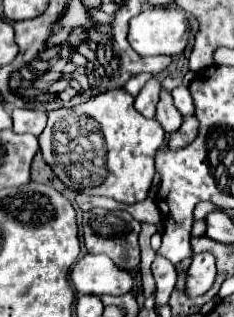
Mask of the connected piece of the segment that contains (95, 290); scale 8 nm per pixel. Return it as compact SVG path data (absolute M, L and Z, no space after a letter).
M84 255L70 277L80 295L124 295L132 289L132 275L114 267L108 255Z

